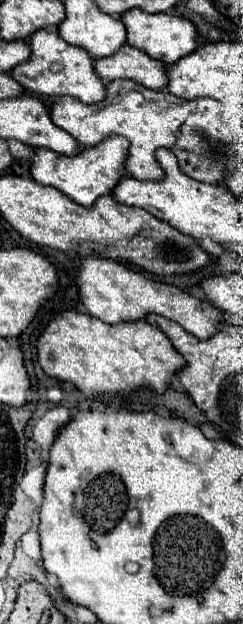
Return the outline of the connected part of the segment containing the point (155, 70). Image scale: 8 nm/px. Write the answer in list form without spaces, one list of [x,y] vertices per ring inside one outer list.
[[[125,44],[119,52],[95,60],[95,72],[107,84],[117,78],[129,78],[147,88],[159,90],[167,84],[167,68],[163,62],[153,60],[139,48]]]

